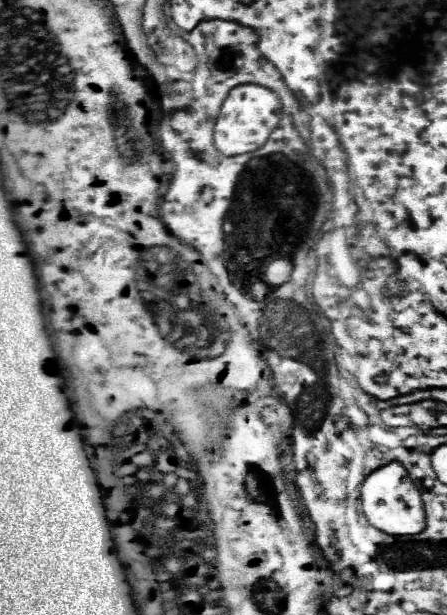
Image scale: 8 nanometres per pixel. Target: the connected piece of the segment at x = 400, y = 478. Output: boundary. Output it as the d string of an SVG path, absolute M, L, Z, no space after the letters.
M399 461L373 471L361 485L361 507L367 521L389 535L417 535L425 527L425 511L421 493L409 479L407 471Z

